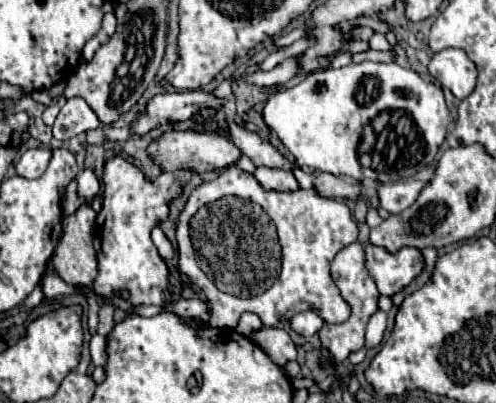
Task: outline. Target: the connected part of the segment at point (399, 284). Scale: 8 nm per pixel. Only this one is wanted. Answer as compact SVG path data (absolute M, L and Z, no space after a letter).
M369 244L365 248L365 266L371 274L371 278L377 284L377 290L383 296L393 296L395 292L401 292L405 286L411 284L411 280L423 270L423 256L417 248L399 248L397 252L385 252L385 248L381 246L373 246Z

